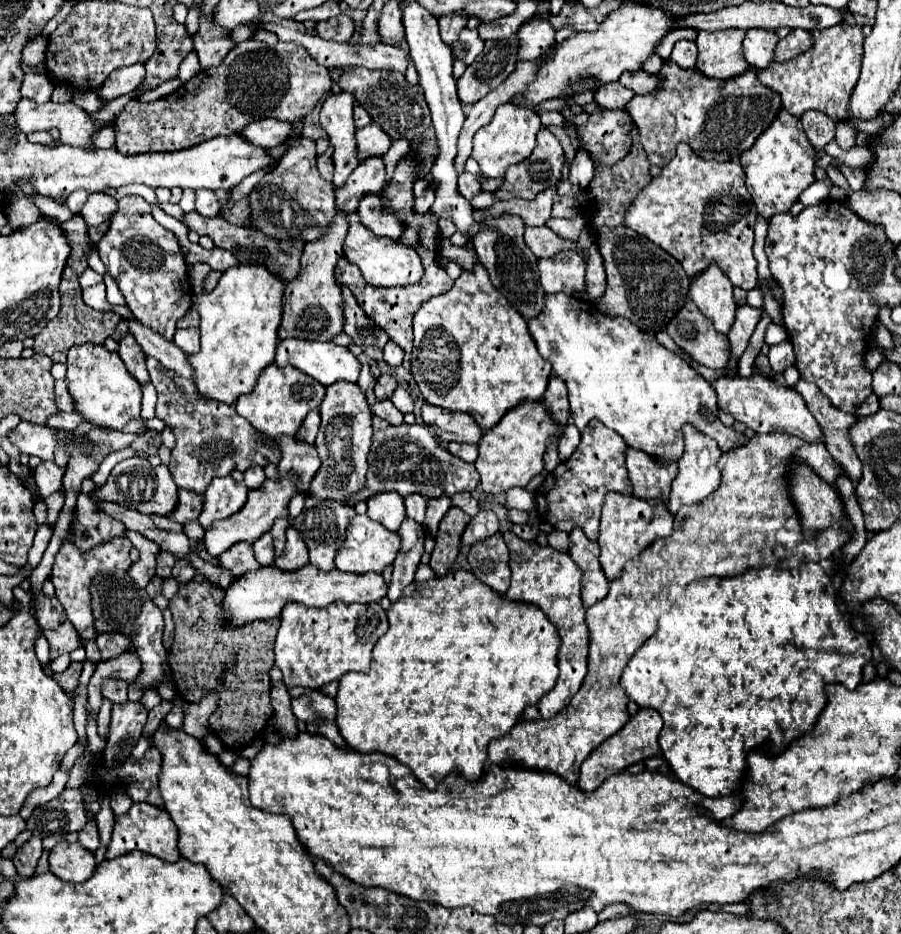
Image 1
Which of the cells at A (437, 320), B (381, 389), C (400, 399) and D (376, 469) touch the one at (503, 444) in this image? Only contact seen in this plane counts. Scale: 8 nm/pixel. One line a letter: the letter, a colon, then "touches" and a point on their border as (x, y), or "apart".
A: touches (509, 410)
B: apart
C: apart
D: touches (478, 472)

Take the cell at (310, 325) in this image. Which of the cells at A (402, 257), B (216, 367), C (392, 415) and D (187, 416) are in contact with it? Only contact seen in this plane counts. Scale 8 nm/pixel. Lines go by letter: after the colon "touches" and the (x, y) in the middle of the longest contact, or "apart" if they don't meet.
A: touches (344, 235)
B: touches (282, 311)
C: apart
D: apart

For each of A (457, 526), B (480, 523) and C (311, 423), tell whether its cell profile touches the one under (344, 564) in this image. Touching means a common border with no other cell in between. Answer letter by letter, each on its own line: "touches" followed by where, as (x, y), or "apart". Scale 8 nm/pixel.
A: apart
B: apart
C: apart

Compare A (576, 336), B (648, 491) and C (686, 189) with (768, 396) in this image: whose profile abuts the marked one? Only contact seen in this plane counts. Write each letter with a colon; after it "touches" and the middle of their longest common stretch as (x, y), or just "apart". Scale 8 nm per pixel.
A: touches (715, 394)
B: apart
C: apart

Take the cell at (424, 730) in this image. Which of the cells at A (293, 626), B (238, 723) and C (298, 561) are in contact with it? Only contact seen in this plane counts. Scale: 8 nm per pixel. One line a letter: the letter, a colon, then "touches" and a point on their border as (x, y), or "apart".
A: touches (371, 652)
B: apart
C: apart

